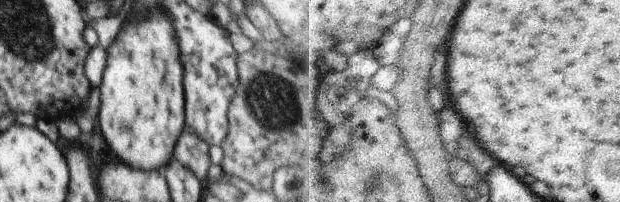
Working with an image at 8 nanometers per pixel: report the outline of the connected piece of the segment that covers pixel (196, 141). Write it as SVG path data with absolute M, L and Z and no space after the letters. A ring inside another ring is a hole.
M182 132L182 136L178 138L176 150L174 150L174 158L190 168L198 180L205 180L208 175L208 170L212 162L210 162L209 145L196 136L194 132Z

